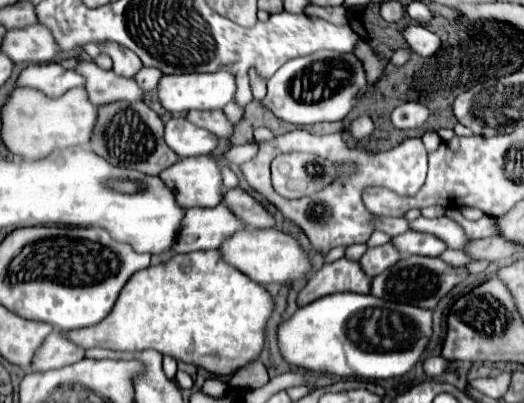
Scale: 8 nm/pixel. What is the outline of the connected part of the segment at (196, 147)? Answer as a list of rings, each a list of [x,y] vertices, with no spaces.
[[[173,117],[165,123],[165,143],[177,153],[177,157],[193,157],[213,153],[217,137],[183,117]]]

